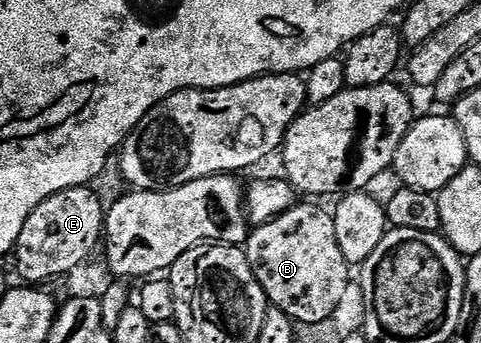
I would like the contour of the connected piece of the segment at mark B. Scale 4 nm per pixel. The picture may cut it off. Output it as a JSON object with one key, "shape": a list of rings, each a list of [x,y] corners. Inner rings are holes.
{"shape":[[[299,201],[277,218],[260,223],[245,244],[253,277],[267,295],[270,306],[281,309],[299,325],[326,323],[343,303],[352,268],[337,245],[335,217],[330,210]]]}

